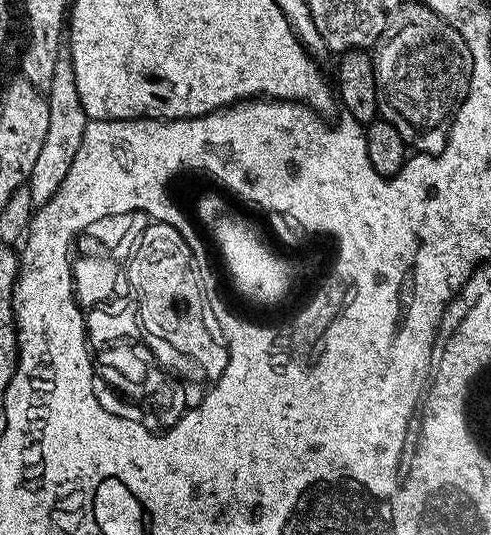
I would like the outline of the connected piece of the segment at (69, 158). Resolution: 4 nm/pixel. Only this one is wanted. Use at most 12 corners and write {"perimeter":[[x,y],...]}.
{"perimeter":[[70,57],[46,90],[49,132],[29,179],[31,204],[61,188],[89,121]]}

